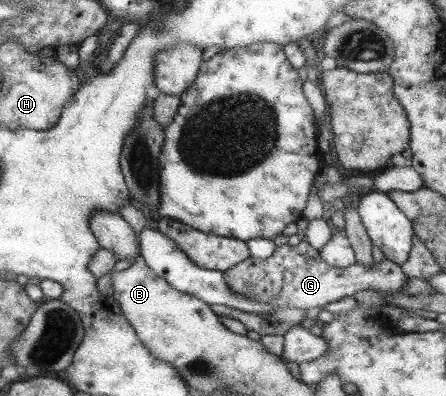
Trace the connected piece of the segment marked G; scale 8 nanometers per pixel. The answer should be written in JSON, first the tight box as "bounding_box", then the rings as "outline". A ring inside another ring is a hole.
{"bounding_box":[222,242,408,310],"outline":[[[307,242],[295,246],[283,244],[274,248],[269,258],[247,257],[238,265],[222,272],[223,280],[234,294],[240,294],[248,300],[261,304],[270,304],[272,308],[298,308],[307,310],[315,306],[325,306],[329,302],[352,296],[358,291],[375,290],[381,292],[400,292],[408,281],[401,266],[384,259],[373,266],[352,264],[345,268],[331,266],[323,262],[315,247]]]}

